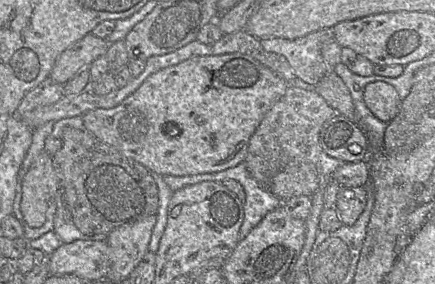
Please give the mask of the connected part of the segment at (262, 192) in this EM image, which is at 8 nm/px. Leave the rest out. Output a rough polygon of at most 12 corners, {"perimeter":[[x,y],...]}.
{"perimeter":[[245,163],[216,173],[163,176],[173,191],[233,179],[245,192],[243,240],[281,200],[259,185]]}

